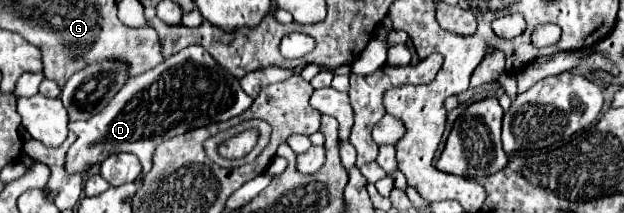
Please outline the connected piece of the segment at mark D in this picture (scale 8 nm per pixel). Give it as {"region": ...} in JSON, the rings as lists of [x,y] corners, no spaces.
{"region":[[[190,45],[150,71],[136,75],[136,79],[128,79],[122,91],[118,91],[118,95],[98,115],[88,121],[76,121],[78,139],[68,151],[66,169],[70,173],[82,171],[102,163],[102,159],[114,155],[116,151],[126,151],[134,153],[142,163],[142,173],[136,181],[140,187],[142,177],[152,167],[154,149],[164,141],[164,133],[166,139],[172,139],[210,123],[228,121],[230,117],[244,113],[252,101],[254,99],[242,91],[234,75],[230,75],[216,61],[212,63],[206,49],[200,45]]]}

